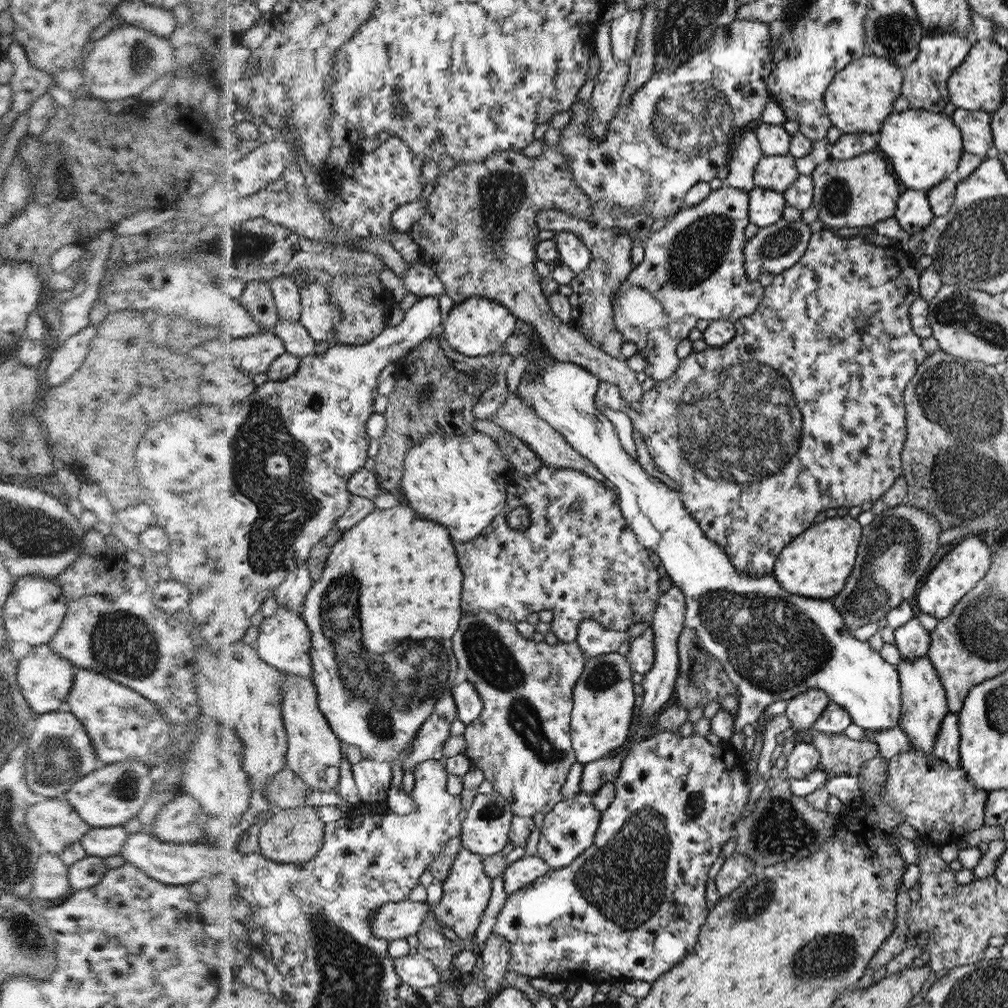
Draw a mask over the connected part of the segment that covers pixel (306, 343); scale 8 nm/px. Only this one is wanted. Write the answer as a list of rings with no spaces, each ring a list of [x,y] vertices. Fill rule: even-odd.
[[[282,319],[276,332],[286,343],[287,352],[302,359],[317,353],[317,341],[310,335],[310,331],[301,320],[294,322]]]

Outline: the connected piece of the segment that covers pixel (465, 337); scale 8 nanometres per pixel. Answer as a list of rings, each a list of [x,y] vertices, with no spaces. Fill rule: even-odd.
[[[473,296],[466,302],[459,303],[451,312],[447,321],[443,324],[444,338],[448,340],[450,346],[466,356],[488,356],[494,351],[499,351],[506,341],[512,337],[517,325],[520,322],[516,315],[513,315],[500,302]]]

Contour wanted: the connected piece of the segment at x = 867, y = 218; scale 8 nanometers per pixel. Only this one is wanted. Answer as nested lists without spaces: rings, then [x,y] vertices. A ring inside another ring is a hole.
[[[878,151],[846,160],[829,158],[818,165],[811,175],[814,187],[813,206],[818,211],[818,220],[828,229],[872,227],[876,222],[895,216],[900,188],[884,158],[878,156]]]

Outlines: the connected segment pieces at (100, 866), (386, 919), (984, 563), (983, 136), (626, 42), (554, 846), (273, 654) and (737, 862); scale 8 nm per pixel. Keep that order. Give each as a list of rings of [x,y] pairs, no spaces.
[[[86,855],[68,867],[68,878],[72,892],[96,886],[108,869],[104,858]]]
[[[426,900],[386,903],[371,916],[373,931],[376,937],[390,941],[407,939],[422,930],[428,912],[430,912],[430,905]]]
[[[982,535],[966,536],[966,539],[940,559],[938,566],[934,567],[928,580],[921,586],[915,598],[918,610],[938,619],[948,617],[957,602],[962,601],[966,593],[970,593],[988,572],[992,564],[992,556],[993,553]]]
[[[955,108],[951,118],[961,129],[964,152],[983,157],[986,151],[993,147],[991,117],[991,113],[985,110],[971,111]]]
[[[642,9],[627,10],[619,18],[611,20],[611,50],[614,59],[628,61],[630,57],[636,52],[637,36],[640,32],[641,22],[644,20]]]
[[[580,792],[574,798],[558,803],[552,812],[545,815],[537,845],[537,855],[545,859],[554,869],[572,865],[574,860],[592,847],[596,840],[601,814],[594,805],[593,795],[586,792]]]
[[[281,606],[271,617],[259,619],[253,641],[259,649],[260,656],[281,671],[300,677],[314,678],[312,631],[305,619],[303,610],[294,612],[292,608]]]
[[[735,852],[726,858],[715,877],[721,898],[736,890],[753,874],[755,868],[755,862],[748,855]]]

